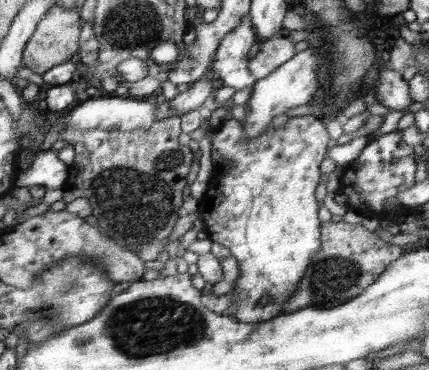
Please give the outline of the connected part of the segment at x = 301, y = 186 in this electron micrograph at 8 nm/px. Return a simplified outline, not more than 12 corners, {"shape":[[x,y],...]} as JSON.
{"shape":[[318,117],[212,132],[198,214],[239,275],[202,302],[270,321],[320,250]]}

